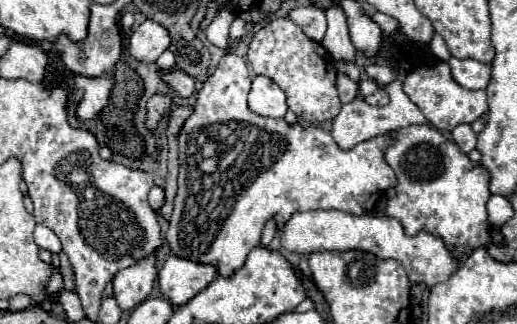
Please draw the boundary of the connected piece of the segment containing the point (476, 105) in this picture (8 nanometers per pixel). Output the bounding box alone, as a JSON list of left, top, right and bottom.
[403,60,487,132]

